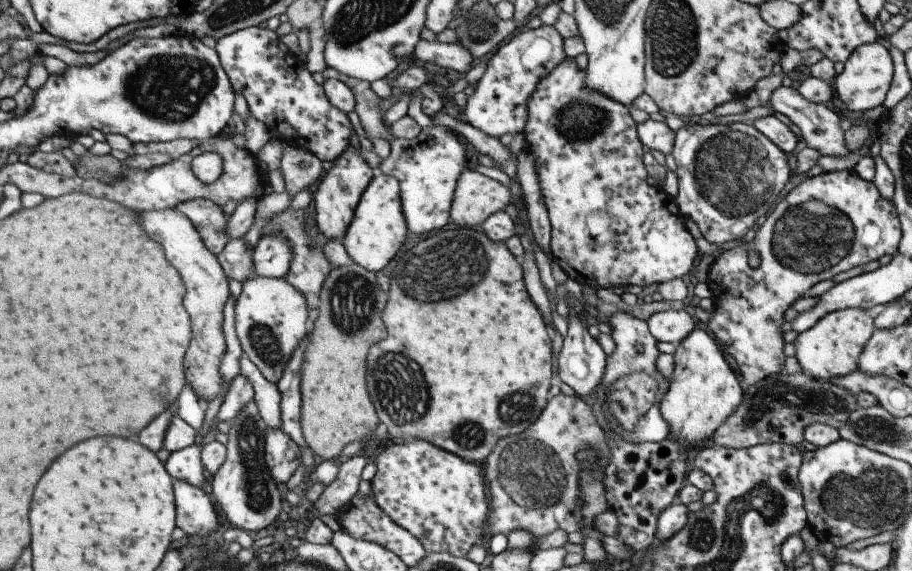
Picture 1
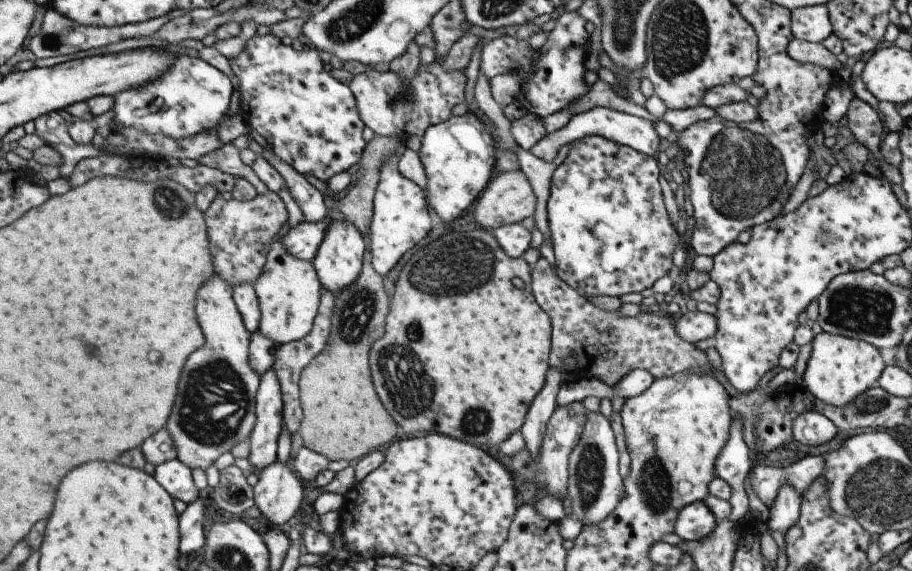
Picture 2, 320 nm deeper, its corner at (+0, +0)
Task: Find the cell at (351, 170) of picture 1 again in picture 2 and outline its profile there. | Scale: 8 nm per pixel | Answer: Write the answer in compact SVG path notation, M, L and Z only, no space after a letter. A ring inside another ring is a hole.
M331 220L328 222L324 239L317 247L315 256L311 260L314 271L316 272L320 286L326 291L337 294L358 277L363 266L365 238L349 221Z

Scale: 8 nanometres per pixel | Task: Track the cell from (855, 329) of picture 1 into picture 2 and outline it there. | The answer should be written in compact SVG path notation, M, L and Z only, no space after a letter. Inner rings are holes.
M821 332L811 341L811 352L802 382L813 398L829 407L843 408L857 395L876 386L885 364L877 349L869 343L859 339L847 338L839 335Z

